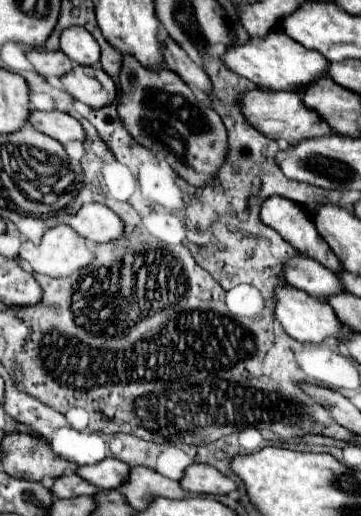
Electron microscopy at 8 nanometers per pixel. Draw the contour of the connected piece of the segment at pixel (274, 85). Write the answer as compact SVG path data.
M279 29L267 33L265 37L251 37L243 45L229 47L227 53L221 57L221 61L229 71L253 81L261 89L271 89L271 91L301 89L317 81L321 75L325 75L327 67L327 59L321 57L321 53L305 49L303 45L299 45Z

